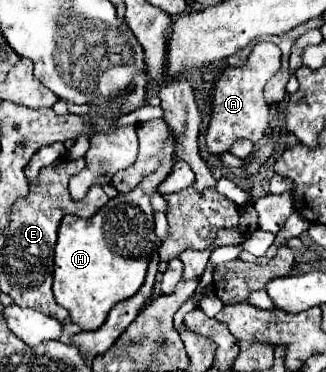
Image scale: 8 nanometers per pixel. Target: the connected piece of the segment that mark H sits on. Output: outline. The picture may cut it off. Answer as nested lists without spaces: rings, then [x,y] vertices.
[[[173,138],[163,144],[163,150],[165,160],[161,168],[145,178],[141,186],[127,194],[117,194],[87,220],[77,216],[65,216],[61,220],[59,240],[55,246],[53,294],[57,302],[69,310],[71,322],[79,324],[83,330],[97,330],[105,322],[109,310],[117,302],[133,296],[145,280],[147,262],[157,244],[157,236],[153,232],[153,208],[149,198],[175,164]]]

